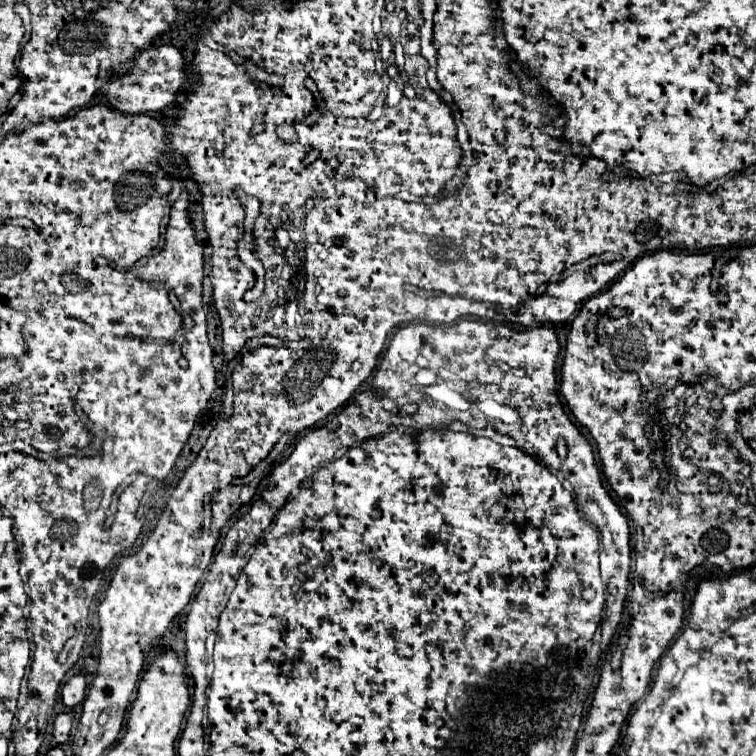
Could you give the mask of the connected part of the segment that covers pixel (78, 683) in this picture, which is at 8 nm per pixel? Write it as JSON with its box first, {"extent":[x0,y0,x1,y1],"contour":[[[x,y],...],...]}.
{"extent":[62,675,86,707],"contour":[[[74,675],[62,687],[62,703],[66,707],[74,707],[84,699],[84,693],[86,693],[86,677],[84,675]]]}

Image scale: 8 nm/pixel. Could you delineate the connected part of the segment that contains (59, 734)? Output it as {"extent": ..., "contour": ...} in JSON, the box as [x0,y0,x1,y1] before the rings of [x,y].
{"extent":[54,713,72,745],"contour":[[[60,713],[54,721],[54,739],[58,745],[66,743],[68,737],[70,737],[70,727],[72,727],[72,721],[70,721],[70,715],[68,713]]]}

